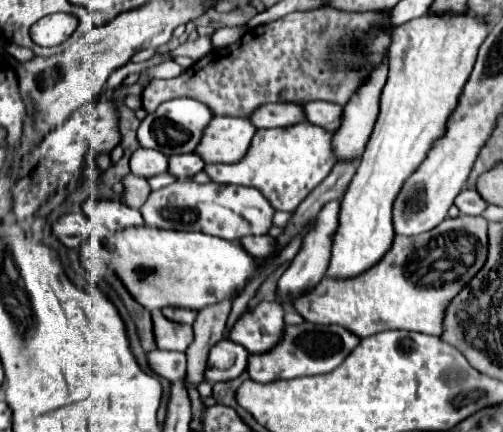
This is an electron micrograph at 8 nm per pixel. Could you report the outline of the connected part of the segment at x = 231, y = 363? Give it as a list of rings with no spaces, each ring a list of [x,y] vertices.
[[[222,339],[210,349],[208,365],[204,371],[206,381],[230,381],[236,379],[248,365],[248,351],[230,339]]]

